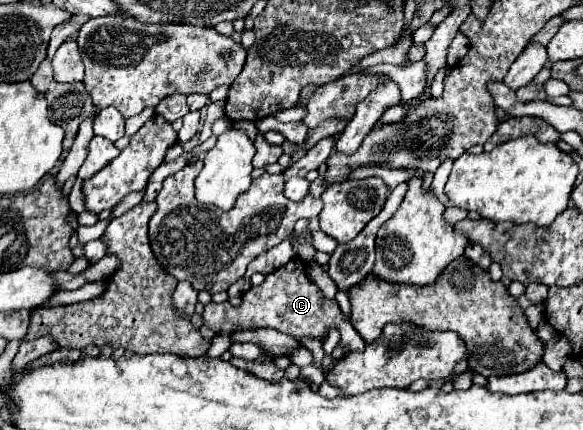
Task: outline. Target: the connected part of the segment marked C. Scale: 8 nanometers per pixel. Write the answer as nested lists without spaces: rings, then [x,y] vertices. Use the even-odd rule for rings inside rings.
[[[300,260],[288,262],[286,266],[268,274],[264,284],[252,286],[248,292],[244,292],[242,304],[238,308],[234,308],[230,302],[222,302],[222,304],[210,302],[210,304],[206,304],[202,316],[204,316],[204,324],[208,328],[212,328],[214,332],[224,332],[224,330],[232,332],[234,328],[240,328],[240,330],[274,328],[282,334],[294,336],[296,340],[302,336],[312,336],[312,338],[322,340],[322,336],[328,330],[338,328],[340,336],[342,336],[340,342],[348,352],[362,350],[366,346],[366,342],[354,330],[350,320],[344,320],[338,302],[324,298],[322,292],[318,290],[318,286],[312,280],[308,280],[306,268],[304,268],[304,264],[300,264]],[[262,324],[272,324],[272,326],[262,326]]]

